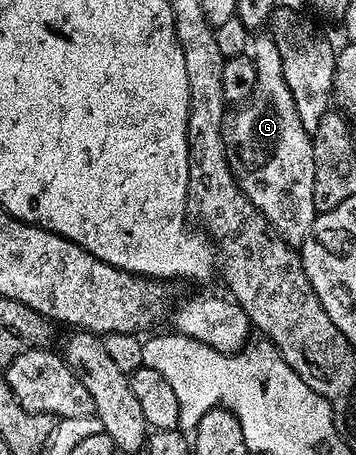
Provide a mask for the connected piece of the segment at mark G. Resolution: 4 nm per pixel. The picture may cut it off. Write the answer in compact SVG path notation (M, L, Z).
M267 33L256 34L250 40L249 54L257 69L257 85L253 85L251 98L236 106L224 122L227 164L245 197L257 205L271 228L287 243L301 245L317 214L313 205L312 132L306 131L297 117L275 40Z

